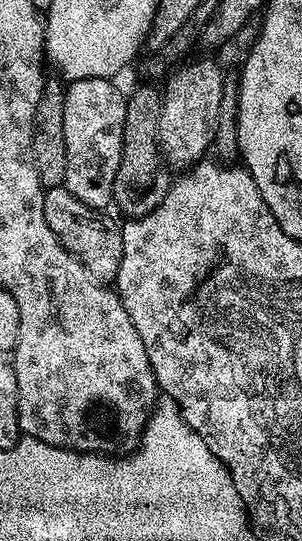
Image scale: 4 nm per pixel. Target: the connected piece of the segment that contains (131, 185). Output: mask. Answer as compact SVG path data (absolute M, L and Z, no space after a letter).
M159 87L140 88L133 96L127 97L126 126L122 134L122 158L118 174L114 178L112 204L124 215L135 218L150 214L166 198L174 179L173 173L160 154L158 142L158 118L162 92Z

